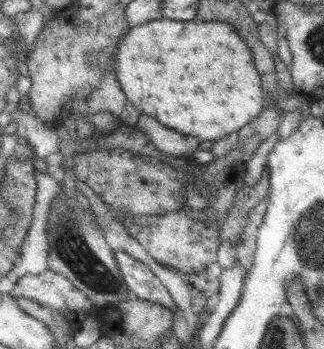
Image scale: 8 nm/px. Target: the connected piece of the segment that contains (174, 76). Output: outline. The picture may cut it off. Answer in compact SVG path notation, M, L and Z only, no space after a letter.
M161 17L134 25L118 41L112 60L115 79L131 105L157 119L163 127L191 135L199 142L214 142L235 133L249 117L257 117L264 109L259 73L253 67L251 51L231 24L223 21L169 21Z

